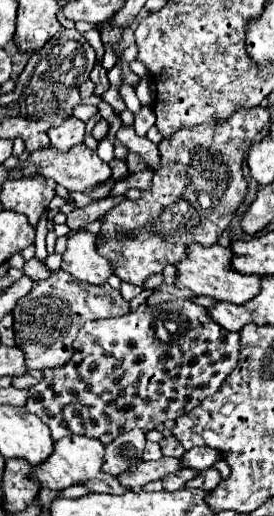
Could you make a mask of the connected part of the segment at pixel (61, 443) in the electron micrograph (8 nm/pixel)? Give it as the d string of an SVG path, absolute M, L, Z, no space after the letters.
M70 435L66 439L54 441L54 451L52 451L50 459L42 461L38 467L32 467L30 475L34 475L34 479L38 479L42 485L46 485L50 489L66 489L66 487L82 483L90 491L96 491L96 493L110 493L110 495L126 493L128 489L122 487L116 477L100 471L102 457L104 457L104 445L98 439L90 439L90 437L82 437L82 435Z

